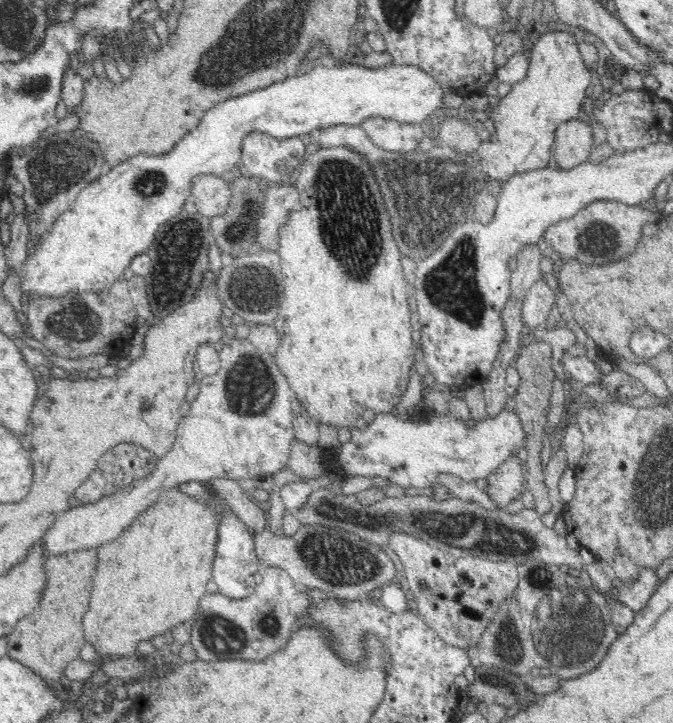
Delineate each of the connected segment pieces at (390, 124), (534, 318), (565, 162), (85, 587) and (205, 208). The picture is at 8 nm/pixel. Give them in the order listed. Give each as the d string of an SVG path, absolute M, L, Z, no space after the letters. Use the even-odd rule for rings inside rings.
M368 117L361 127L383 152L410 152L418 148L424 132L419 124L408 124L384 117Z
M544 280L536 281L525 294L521 317L525 330L548 324L551 310L555 305L555 295Z
M584 119L567 120L556 129L552 162L560 168L578 167L588 161L593 144L592 128Z
M82 548L46 560L44 570L48 584L41 594L38 606L28 616L19 620L7 636L10 640L7 655L37 672L46 684L54 687L66 685L64 668L80 658L82 647L87 644L84 640L82 616L88 610L92 584L90 576L96 570L97 564L96 548Z
M199 175L192 180L194 210L206 218L224 215L231 199L230 185L221 176Z

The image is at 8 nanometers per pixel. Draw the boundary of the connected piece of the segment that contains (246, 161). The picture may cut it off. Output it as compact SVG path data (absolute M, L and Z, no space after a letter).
M258 131L249 132L242 139L241 165L248 169L248 173L254 178L266 178L278 184L290 182L299 172L304 160L306 139L301 137L276 138Z

